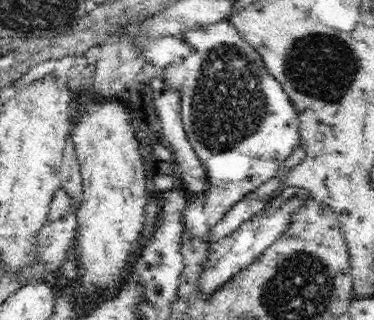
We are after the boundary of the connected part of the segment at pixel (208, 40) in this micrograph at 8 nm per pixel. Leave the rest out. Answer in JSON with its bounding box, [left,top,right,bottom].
[135,19,300,237]

